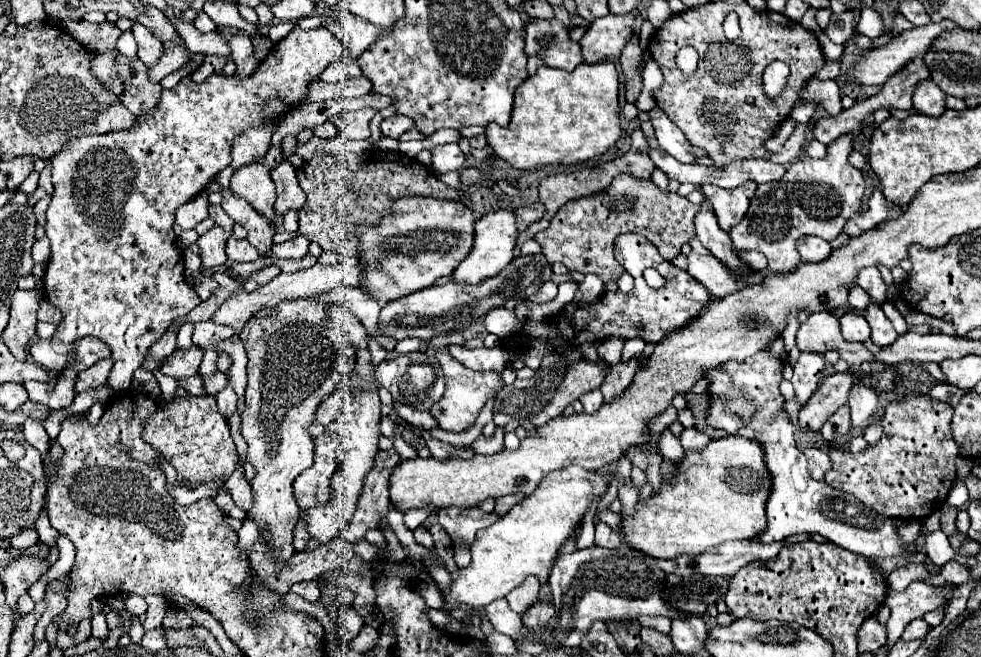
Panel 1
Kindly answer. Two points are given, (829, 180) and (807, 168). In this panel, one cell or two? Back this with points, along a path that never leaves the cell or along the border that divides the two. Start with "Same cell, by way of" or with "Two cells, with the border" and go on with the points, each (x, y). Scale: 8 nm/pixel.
Same cell, by way of (816, 175)

